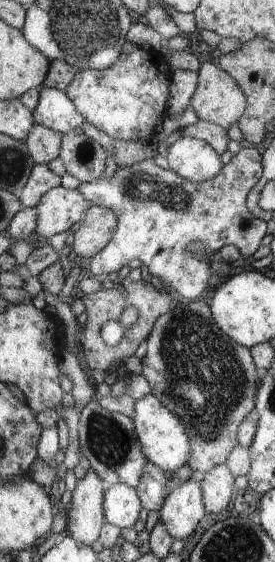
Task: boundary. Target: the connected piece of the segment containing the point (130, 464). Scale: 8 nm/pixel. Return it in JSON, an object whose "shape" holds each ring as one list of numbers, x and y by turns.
{"shape":[[97,400,89,402,83,409,78,424,81,455,89,461,91,470,95,470,103,480,106,490,115,484,129,484,132,488,139,485,148,459,137,439,131,417,119,412,103,409]]}

